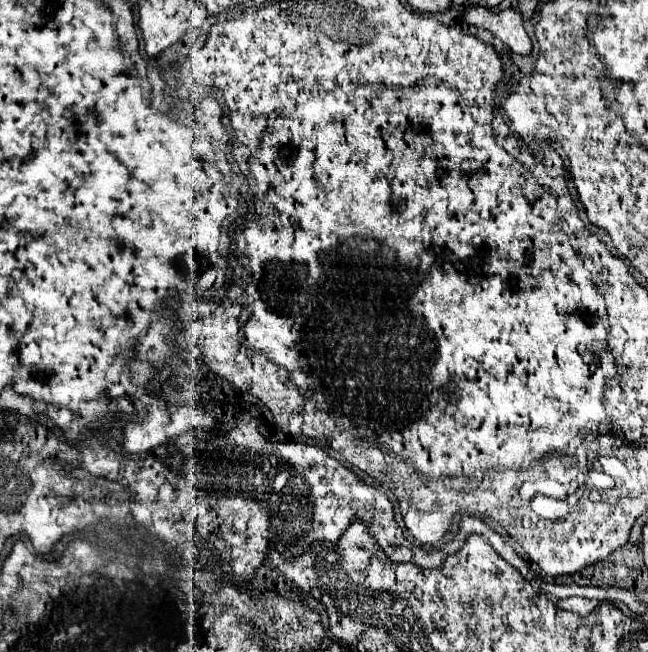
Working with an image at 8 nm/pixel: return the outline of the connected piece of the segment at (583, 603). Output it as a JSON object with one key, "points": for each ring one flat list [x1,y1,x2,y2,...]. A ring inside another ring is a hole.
{"points":[[568,597,568,599,558,599,558,607,566,609,566,611,574,611,582,617,586,617,590,611,596,609,596,605,600,605,602,601,596,599,584,599,584,597]]}

